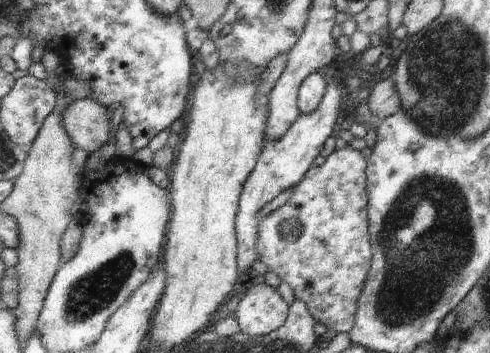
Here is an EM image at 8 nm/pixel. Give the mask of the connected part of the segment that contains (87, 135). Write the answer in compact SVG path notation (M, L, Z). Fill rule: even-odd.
M83 98L73 100L65 110L63 126L71 142L78 148L86 149L90 153L101 150L103 146L111 144L111 120L107 118L107 108L94 99Z

